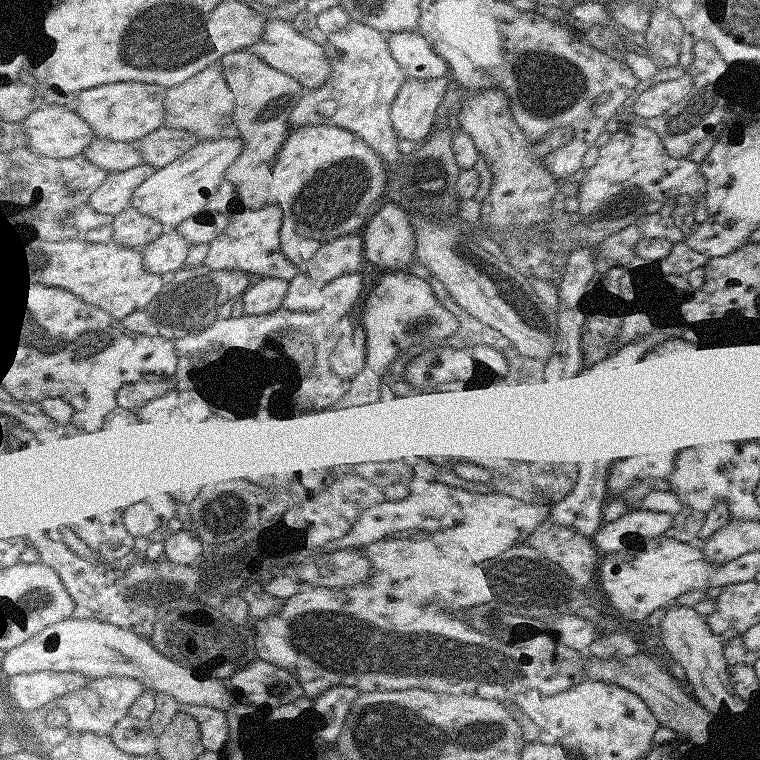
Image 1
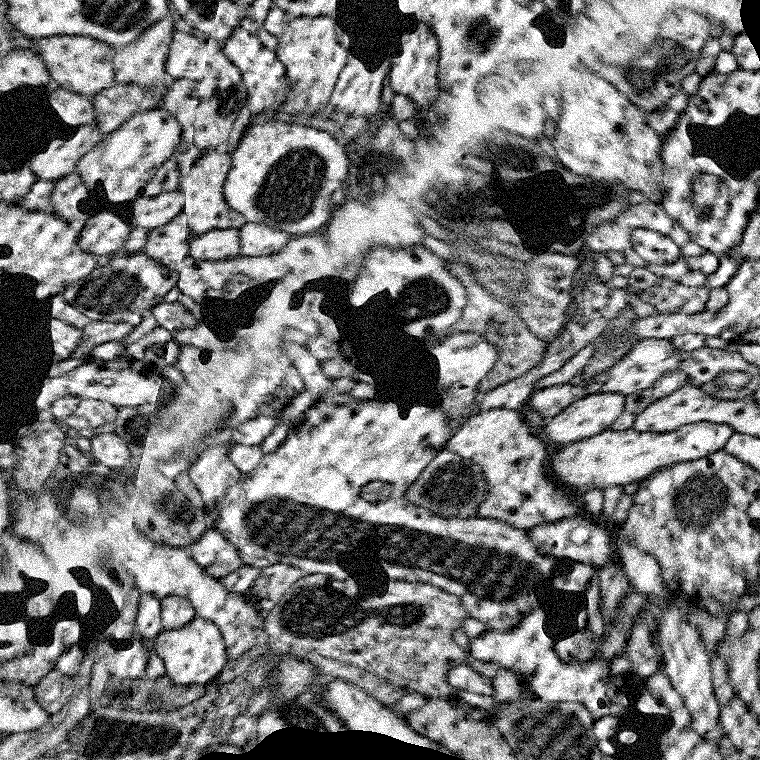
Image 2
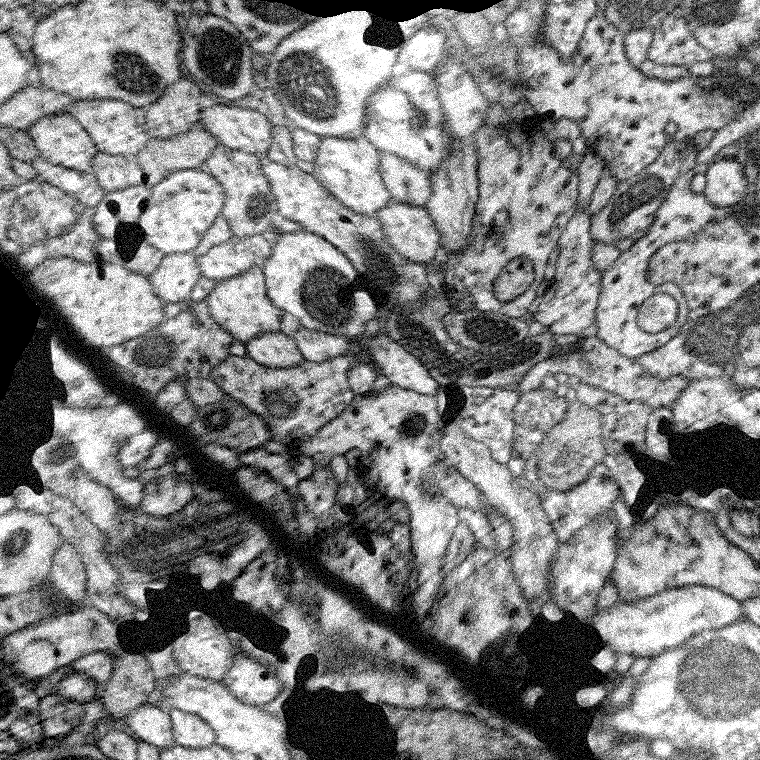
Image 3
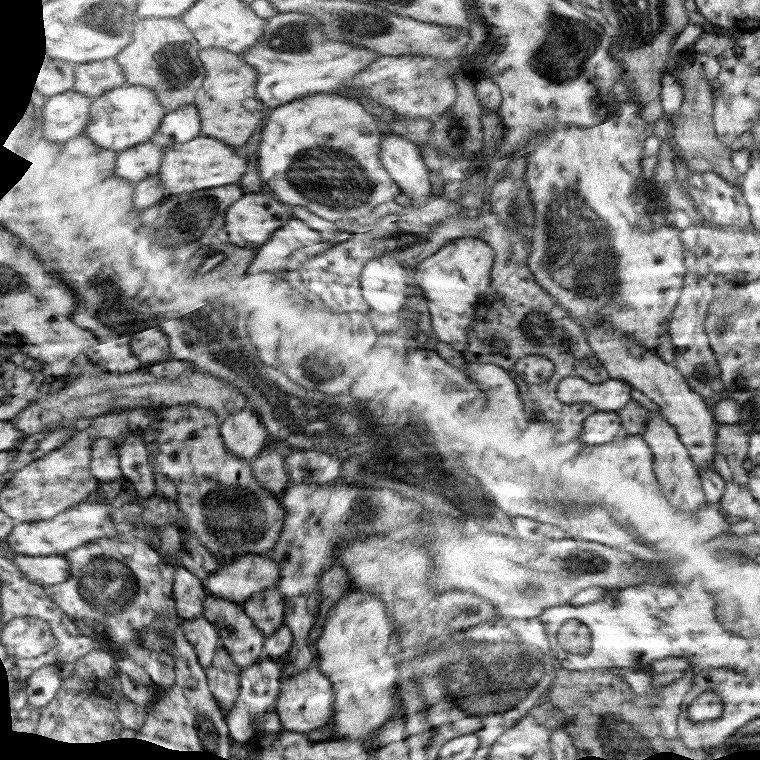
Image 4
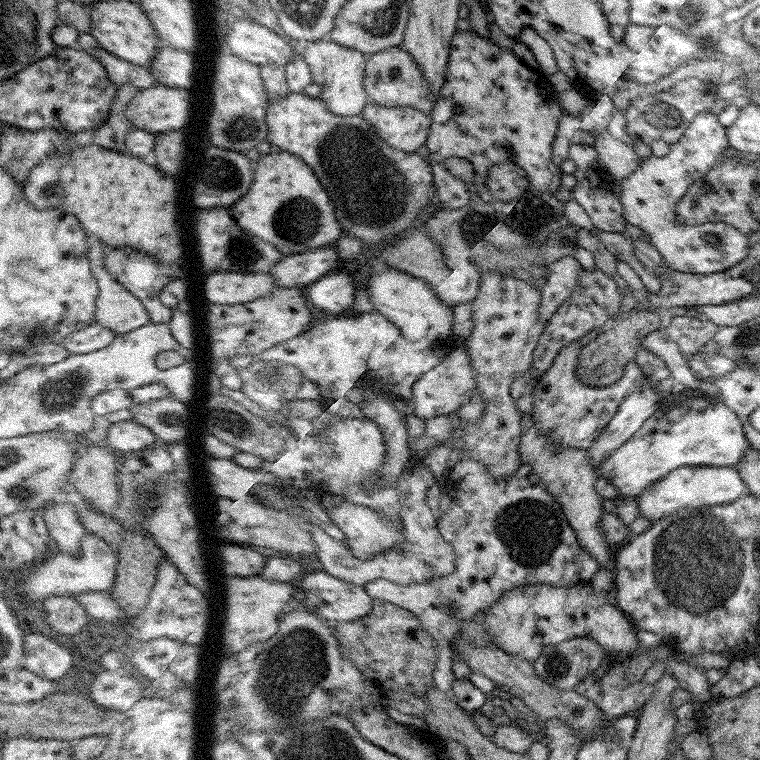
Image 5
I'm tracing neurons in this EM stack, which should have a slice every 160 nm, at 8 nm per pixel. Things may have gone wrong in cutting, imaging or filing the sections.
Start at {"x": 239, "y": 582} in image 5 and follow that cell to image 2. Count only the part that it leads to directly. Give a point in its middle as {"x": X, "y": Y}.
{"x": 7, "y": 577}

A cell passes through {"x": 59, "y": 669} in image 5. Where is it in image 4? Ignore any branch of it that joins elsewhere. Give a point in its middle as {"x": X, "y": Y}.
{"x": 204, "y": 637}

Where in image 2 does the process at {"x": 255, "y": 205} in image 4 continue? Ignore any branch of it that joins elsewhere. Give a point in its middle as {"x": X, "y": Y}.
{"x": 216, "y": 245}

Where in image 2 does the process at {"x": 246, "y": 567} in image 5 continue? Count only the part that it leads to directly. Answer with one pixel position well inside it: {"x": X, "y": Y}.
{"x": 220, "y": 557}

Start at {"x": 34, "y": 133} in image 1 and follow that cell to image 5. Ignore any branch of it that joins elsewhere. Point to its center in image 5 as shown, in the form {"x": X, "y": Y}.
{"x": 123, "y": 28}

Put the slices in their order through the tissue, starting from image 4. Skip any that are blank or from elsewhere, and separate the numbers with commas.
4, 1, 2, 3, 5

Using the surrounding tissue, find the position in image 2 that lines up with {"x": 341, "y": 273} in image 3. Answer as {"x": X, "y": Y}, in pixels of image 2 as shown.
{"x": 309, "y": 154}

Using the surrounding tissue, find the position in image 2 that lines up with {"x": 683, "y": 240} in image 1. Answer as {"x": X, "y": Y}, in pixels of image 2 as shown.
{"x": 700, "y": 241}

